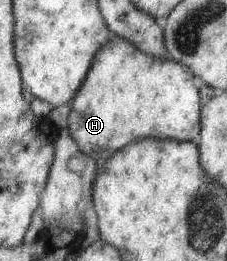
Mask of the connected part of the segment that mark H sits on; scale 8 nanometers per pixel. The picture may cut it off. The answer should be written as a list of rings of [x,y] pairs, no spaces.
[[[115,35],[108,39],[92,57],[91,65],[80,88],[71,101],[67,116],[69,136],[82,153],[93,158],[97,164],[129,142],[143,138],[176,138],[189,141],[200,132],[200,96],[194,84],[192,71],[172,59],[150,57],[141,53],[129,40]]]

